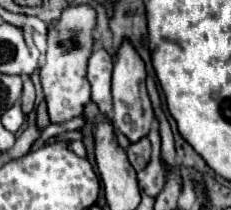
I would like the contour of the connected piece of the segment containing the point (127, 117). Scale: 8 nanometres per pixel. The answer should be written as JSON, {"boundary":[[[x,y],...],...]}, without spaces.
{"boundary":[[[125,41],[117,51],[115,69],[113,69],[113,125],[131,143],[137,143],[139,139],[149,135],[153,117],[155,117],[153,107],[145,89],[145,65],[137,55],[137,51],[131,47],[131,43]]]}

